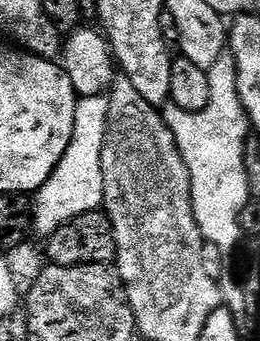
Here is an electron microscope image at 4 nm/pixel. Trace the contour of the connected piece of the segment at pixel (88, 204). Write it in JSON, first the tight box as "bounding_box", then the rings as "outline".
{"bounding_box":[32,97,108,235],"outline":[[[81,97],[76,102],[74,135],[66,155],[58,163],[58,171],[53,171],[50,179],[34,194],[32,219],[35,232],[47,235],[58,231],[70,219],[83,213],[94,213],[101,208],[104,184],[100,174],[100,148],[104,142],[104,131],[108,124],[108,97]]]}

